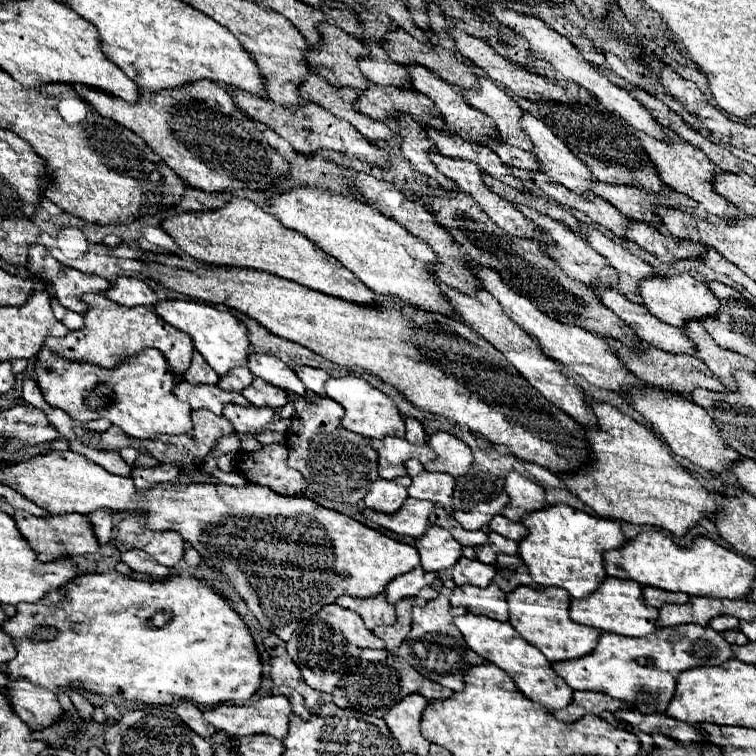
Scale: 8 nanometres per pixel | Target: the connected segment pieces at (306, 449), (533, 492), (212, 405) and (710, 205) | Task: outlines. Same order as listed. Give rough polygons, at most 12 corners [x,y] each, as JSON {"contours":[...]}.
{"contours":[[[289,394],[287,464],[335,502],[379,478],[367,438],[327,396]],[[511,470],[505,492],[511,500],[501,514],[519,520],[545,506],[545,490]],[[175,384],[173,394],[193,410],[207,408],[215,414],[225,404],[249,406],[239,392],[219,386]],[[633,130],[669,188],[711,216],[739,208],[715,192],[719,168],[671,130],[671,144]]]}

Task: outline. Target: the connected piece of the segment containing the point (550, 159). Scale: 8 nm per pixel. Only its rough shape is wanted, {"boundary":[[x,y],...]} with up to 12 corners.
{"boundary":[[529,112],[521,126],[541,172],[575,194],[591,170]]}

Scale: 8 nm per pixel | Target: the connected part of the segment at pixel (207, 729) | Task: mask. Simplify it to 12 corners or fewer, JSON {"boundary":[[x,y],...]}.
{"boundary":[[193,702],[175,706],[177,714],[195,734],[211,738],[215,728],[203,720]]}

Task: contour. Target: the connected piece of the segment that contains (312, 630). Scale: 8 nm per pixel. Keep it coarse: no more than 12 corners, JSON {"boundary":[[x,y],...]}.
{"boundary":[[329,604],[295,628],[287,654],[331,694],[349,658],[383,648],[361,616]]}

